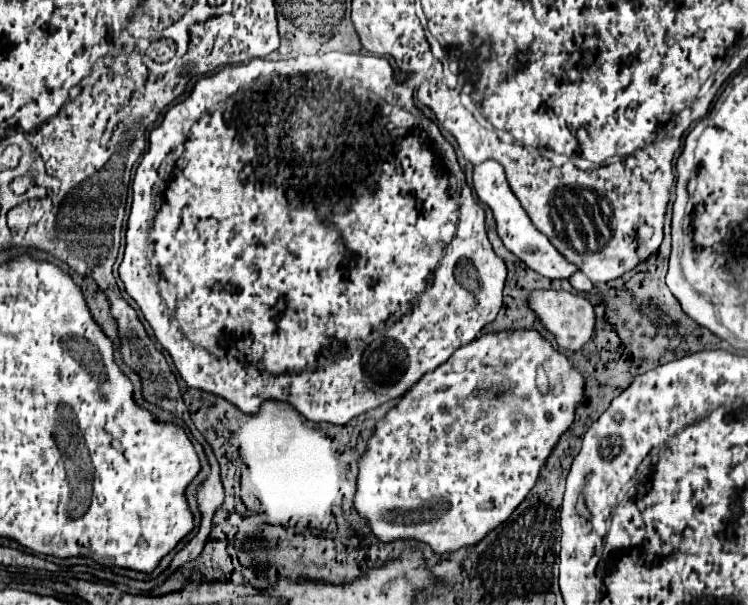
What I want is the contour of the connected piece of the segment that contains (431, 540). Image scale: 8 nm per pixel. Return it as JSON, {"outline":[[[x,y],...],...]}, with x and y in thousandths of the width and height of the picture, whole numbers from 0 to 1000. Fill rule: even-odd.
{"outline":[[[691,545],[691,549],[667,549],[667,552],[646,552],[630,569],[614,575],[603,595],[582,608],[579,615],[571,615],[541,655],[539,661],[520,678],[515,694],[504,698],[501,717],[491,731],[491,750],[480,764],[480,807],[475,817],[475,841],[481,853],[489,856],[496,879],[512,893],[528,893],[528,889],[555,889],[563,896],[576,899],[582,912],[603,912],[616,902],[632,902],[643,889],[648,889],[651,879],[664,873],[670,863],[683,853],[683,846],[699,830],[699,823],[707,817],[707,810],[715,803],[721,774],[729,767],[731,754],[742,740],[747,721],[763,704],[769,671],[779,664],[779,621],[766,612],[763,598],[737,575],[731,562],[715,545]]]}

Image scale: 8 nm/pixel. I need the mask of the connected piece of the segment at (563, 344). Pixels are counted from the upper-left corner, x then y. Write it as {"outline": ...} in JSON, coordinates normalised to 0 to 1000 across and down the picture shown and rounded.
{"outline":[[[710,479],[707,489],[705,489],[705,506],[707,506],[707,512],[715,516],[723,539],[742,555],[747,575],[753,575],[753,579],[771,582],[793,555],[795,516],[793,516],[790,499],[782,489],[763,486],[763,483],[755,483],[755,479]]]}

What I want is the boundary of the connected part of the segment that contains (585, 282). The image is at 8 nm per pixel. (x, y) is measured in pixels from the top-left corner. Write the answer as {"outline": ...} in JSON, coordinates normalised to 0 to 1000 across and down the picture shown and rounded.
{"outline":[[[774,446],[761,460],[761,466],[763,466],[763,473],[766,473],[769,479],[774,479],[774,483],[790,483],[790,479],[793,479],[790,463],[787,463],[785,456],[779,456],[779,450],[774,450]]]}

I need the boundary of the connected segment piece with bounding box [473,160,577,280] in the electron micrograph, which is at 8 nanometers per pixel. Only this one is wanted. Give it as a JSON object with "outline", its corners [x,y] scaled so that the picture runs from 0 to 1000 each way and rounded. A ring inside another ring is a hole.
{"outline":[[[651,264],[640,274],[635,274],[635,284],[632,284],[632,311],[635,311],[635,321],[638,327],[651,337],[659,350],[659,360],[662,360],[662,370],[664,370],[664,387],[667,393],[672,397],[675,410],[683,413],[694,430],[699,430],[710,446],[721,450],[723,456],[731,456],[737,463],[742,460],[761,460],[771,443],[766,436],[761,436],[747,417],[742,407],[734,403],[731,390],[726,390],[715,374],[713,367],[707,364],[705,350],[699,347],[699,340],[694,337],[691,324],[683,317],[680,304],[678,304],[678,294],[675,294],[675,284],[672,284],[672,274],[662,264]]]}

